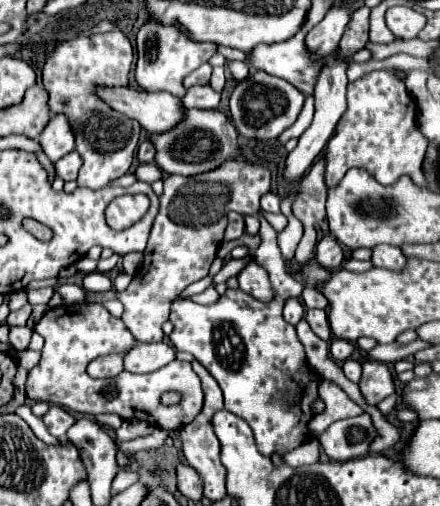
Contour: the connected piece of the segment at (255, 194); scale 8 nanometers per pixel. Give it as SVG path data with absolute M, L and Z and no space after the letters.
M235 158L221 168L197 176L167 176L159 214L153 222L151 238L143 256L143 270L133 276L123 292L87 292L89 302L119 298L125 306L123 324L139 342L161 342L163 322L169 320L171 302L195 280L201 280L217 254L227 226L227 210L239 214L257 214L259 198L271 190L269 168Z

